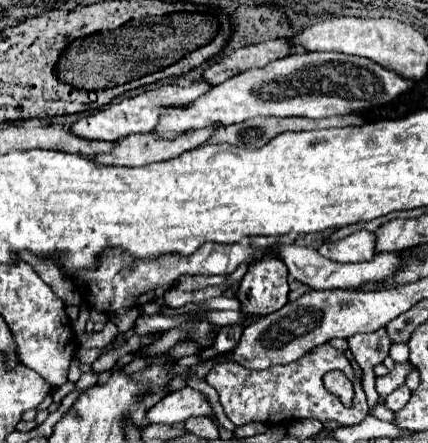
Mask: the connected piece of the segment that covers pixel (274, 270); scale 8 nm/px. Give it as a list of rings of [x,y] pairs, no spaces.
[[[264,257],[262,261],[256,261],[248,267],[248,273],[240,281],[238,287],[238,301],[242,303],[240,311],[242,315],[268,315],[278,311],[288,301],[288,269],[278,257]]]

